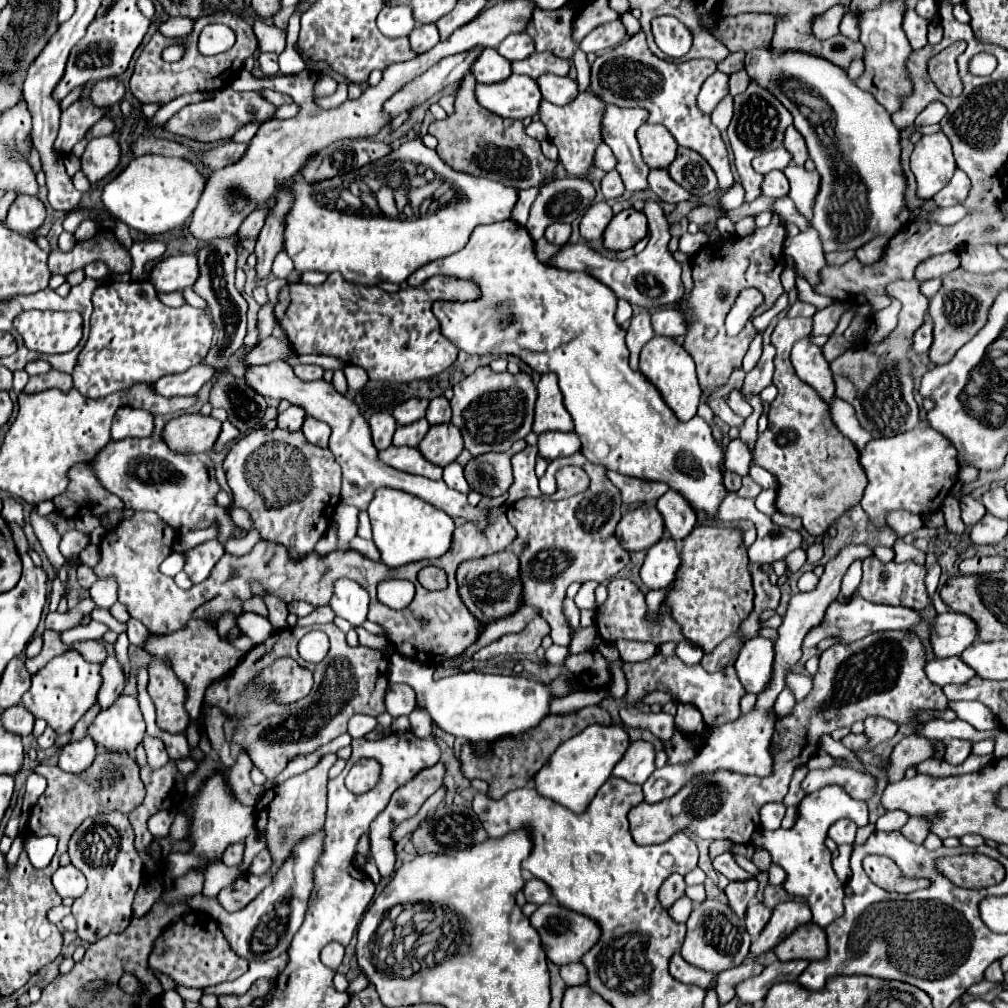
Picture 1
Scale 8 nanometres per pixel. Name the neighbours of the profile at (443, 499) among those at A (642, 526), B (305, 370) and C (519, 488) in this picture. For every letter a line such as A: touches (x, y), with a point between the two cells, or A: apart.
A: apart
B: touches (300, 378)
C: apart

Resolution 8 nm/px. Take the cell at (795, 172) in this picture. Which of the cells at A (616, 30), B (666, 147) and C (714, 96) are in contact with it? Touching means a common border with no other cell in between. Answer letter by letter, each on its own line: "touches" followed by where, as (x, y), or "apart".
A: apart
B: apart
C: apart

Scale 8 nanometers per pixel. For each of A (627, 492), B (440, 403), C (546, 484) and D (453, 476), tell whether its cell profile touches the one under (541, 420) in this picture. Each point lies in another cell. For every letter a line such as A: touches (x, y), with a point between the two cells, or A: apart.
A: apart
B: apart
C: apart
D: apart

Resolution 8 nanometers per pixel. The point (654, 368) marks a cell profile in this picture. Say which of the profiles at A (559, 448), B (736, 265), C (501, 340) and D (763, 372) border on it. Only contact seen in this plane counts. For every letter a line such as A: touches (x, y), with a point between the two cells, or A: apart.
A: apart
B: touches (695, 369)
C: touches (663, 399)
D: apart

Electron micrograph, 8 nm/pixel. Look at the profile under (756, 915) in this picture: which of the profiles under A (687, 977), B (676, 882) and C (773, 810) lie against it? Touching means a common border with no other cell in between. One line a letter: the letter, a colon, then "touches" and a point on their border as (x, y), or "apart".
A: apart
B: apart
C: apart

